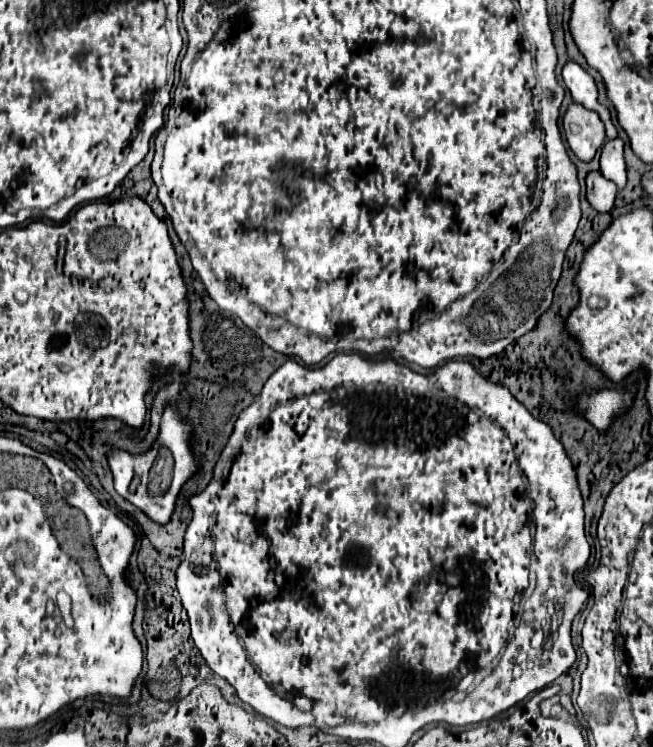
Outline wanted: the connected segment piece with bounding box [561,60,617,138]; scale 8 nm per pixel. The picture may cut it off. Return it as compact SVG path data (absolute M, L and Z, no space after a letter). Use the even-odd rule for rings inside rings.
M567 60L567 64L561 70L561 76L563 76L563 82L569 88L573 100L575 102L581 102L589 110L599 112L601 120L605 122L607 138L615 138L617 136L617 130L615 130L615 126L611 122L609 110L607 110L607 106L603 106L603 104L597 102L597 86L595 86L595 80L577 62L573 62L573 60Z

